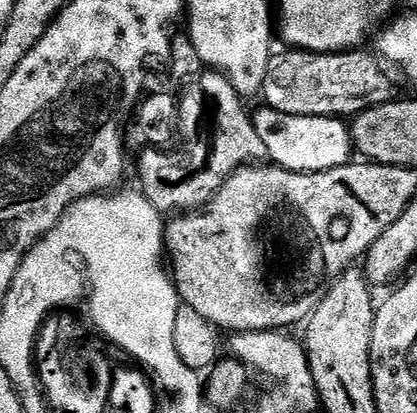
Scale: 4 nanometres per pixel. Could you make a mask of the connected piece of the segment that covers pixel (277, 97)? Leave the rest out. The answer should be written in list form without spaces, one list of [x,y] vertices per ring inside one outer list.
[[[366,49],[285,50],[279,55],[278,52],[271,54],[261,94],[265,106],[279,110],[280,113],[300,114],[304,117],[353,117],[367,107],[379,107],[395,98],[394,87],[389,77],[382,72],[383,64],[379,56],[374,53],[369,55]]]

